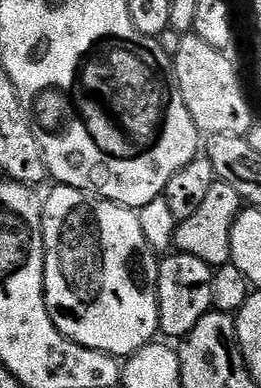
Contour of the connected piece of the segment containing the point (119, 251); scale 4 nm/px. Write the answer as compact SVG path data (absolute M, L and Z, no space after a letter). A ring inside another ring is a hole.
M53 186L53 191L43 196L44 216L42 217L42 229L44 230L44 300L46 309L50 313L50 321L70 341L82 345L91 351L100 351L104 355L113 357L127 357L133 355L138 349L142 349L157 338L160 330L160 318L158 317L158 273L160 264L157 252L150 249L146 236L142 234L140 216L131 207L123 207L121 203L112 203L108 199L99 199L96 195L88 195L73 187Z

